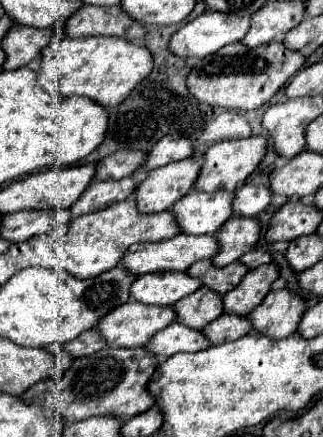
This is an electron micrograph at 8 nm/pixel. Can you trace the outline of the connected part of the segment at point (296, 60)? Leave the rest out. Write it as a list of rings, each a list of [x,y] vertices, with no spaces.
[[[277,37],[257,49],[247,49],[241,43],[231,43],[205,57],[191,69],[191,73],[187,75],[187,89],[199,103],[207,103],[211,107],[239,111],[257,109],[259,105],[267,103],[303,67],[303,63],[303,53],[287,51],[283,47],[283,37]]]

